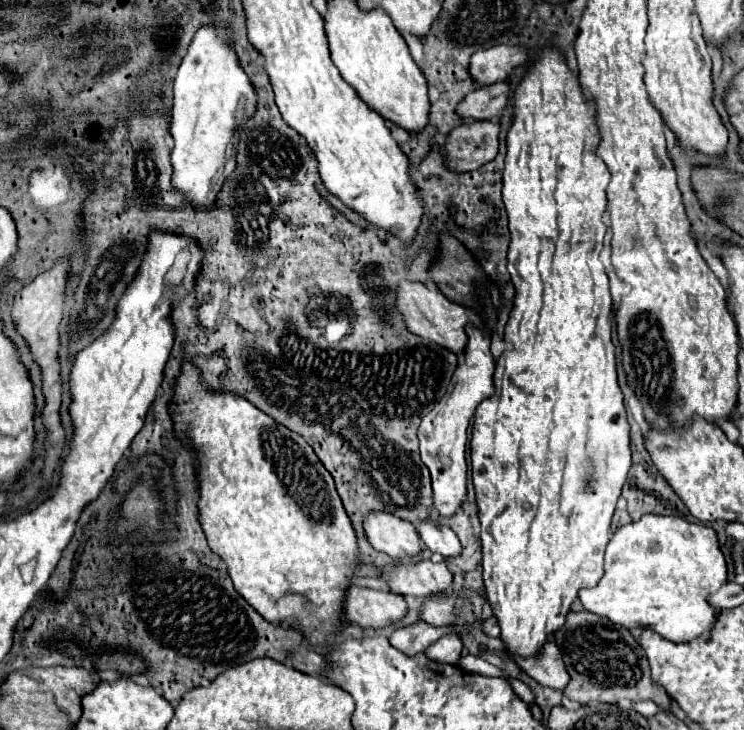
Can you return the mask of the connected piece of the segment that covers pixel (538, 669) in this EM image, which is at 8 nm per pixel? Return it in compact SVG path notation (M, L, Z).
M555 640L547 642L547 648L543 648L543 656L539 660L517 660L517 664L541 686L549 686L553 690L565 690L571 680Z

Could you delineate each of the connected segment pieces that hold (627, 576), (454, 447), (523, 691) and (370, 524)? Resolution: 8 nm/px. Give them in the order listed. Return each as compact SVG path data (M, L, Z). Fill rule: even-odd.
M645 514L637 522L621 526L609 540L605 552L605 574L595 588L585 588L579 598L587 612L605 616L625 628L653 628L671 642L691 642L711 630L719 610L709 604L709 596L727 582L727 560L719 550L713 528L691 524L679 516Z
M467 326L469 344L465 348L463 358L451 378L447 394L435 404L435 408L421 420L419 426L419 444L421 444L421 460L431 472L433 480L433 506L443 516L453 516L467 496L467 460L465 460L465 442L467 442L467 426L475 408L483 398L489 398L495 392L493 372L495 360L489 350L489 336Z
M507 678L507 682L509 682L509 686L517 692L517 696L523 700L523 702L533 702L533 694L531 694L531 690L521 682L521 680L515 680L515 678Z
M371 512L363 522L371 546L395 560L423 552L421 536L411 522L399 520L387 512Z

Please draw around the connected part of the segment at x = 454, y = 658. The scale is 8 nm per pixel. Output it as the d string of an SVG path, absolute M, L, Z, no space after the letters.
M455 632L453 634L447 634L443 638L439 638L431 650L427 650L425 654L435 660L435 662L441 662L441 664L457 664L459 658L461 658L461 636L457 636Z

